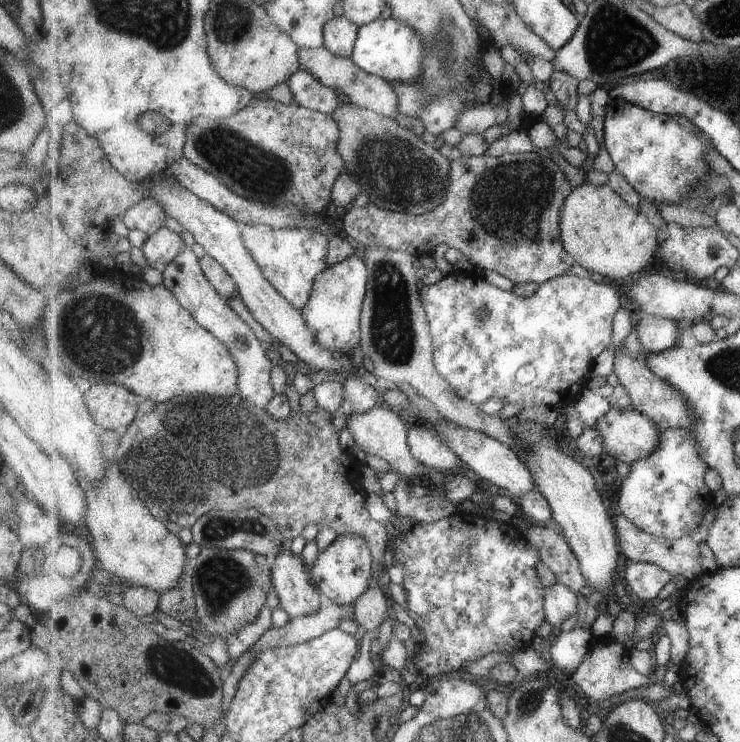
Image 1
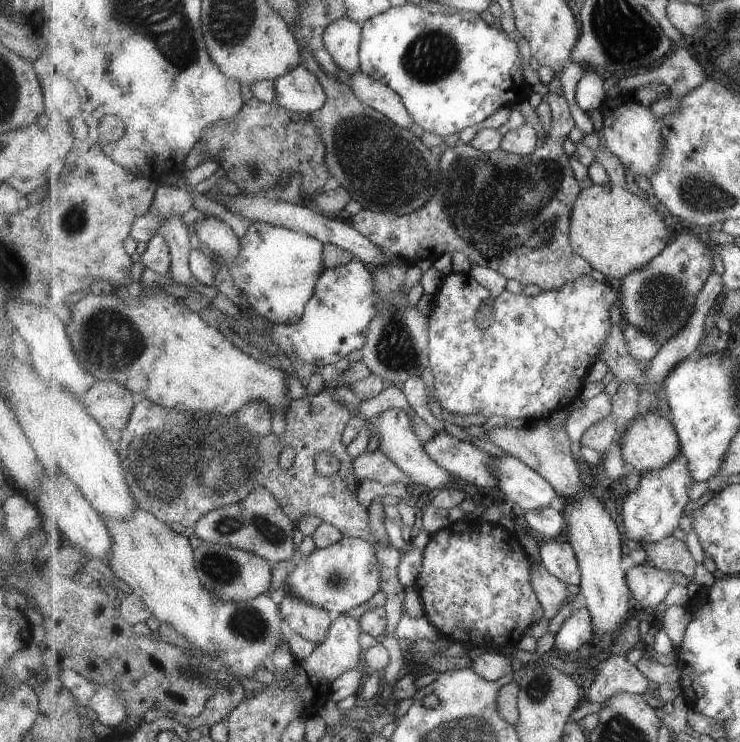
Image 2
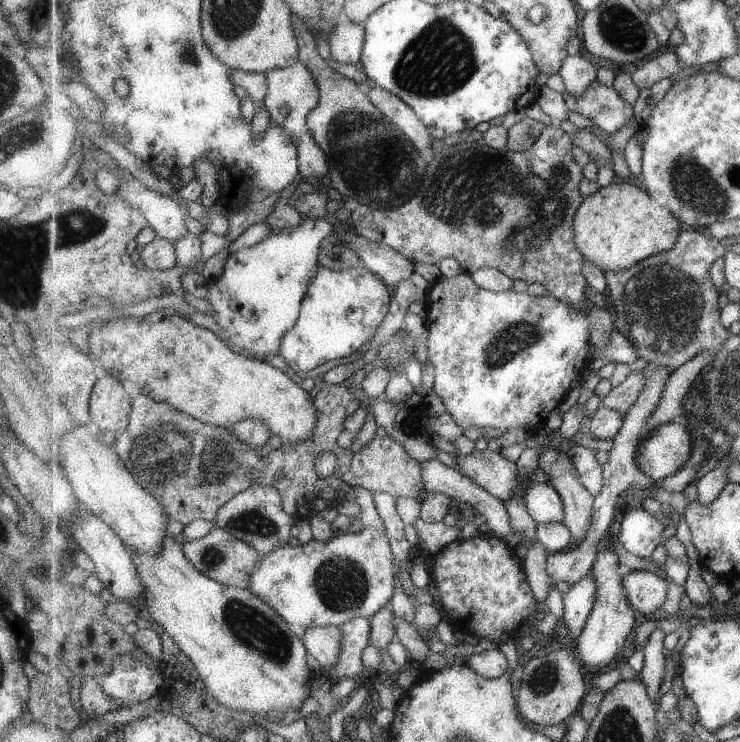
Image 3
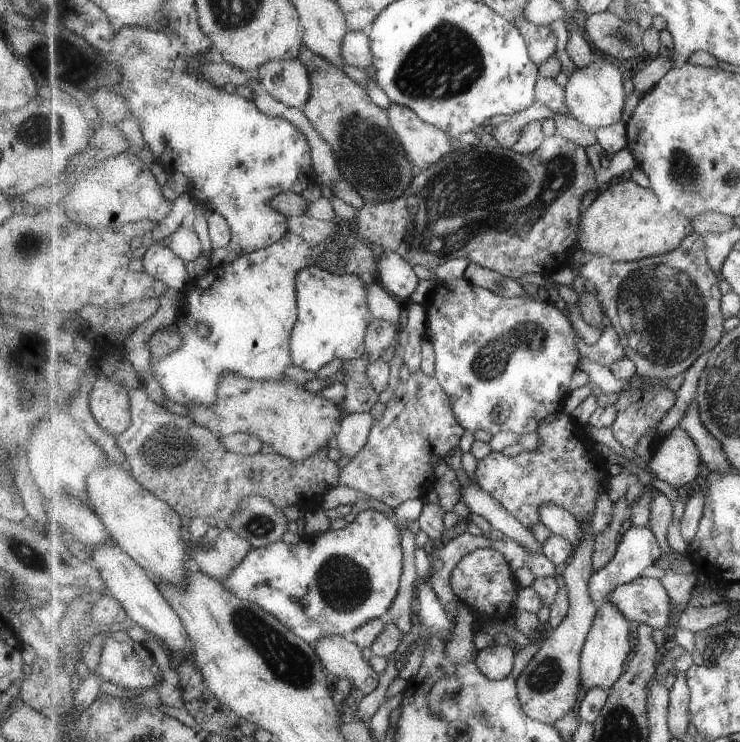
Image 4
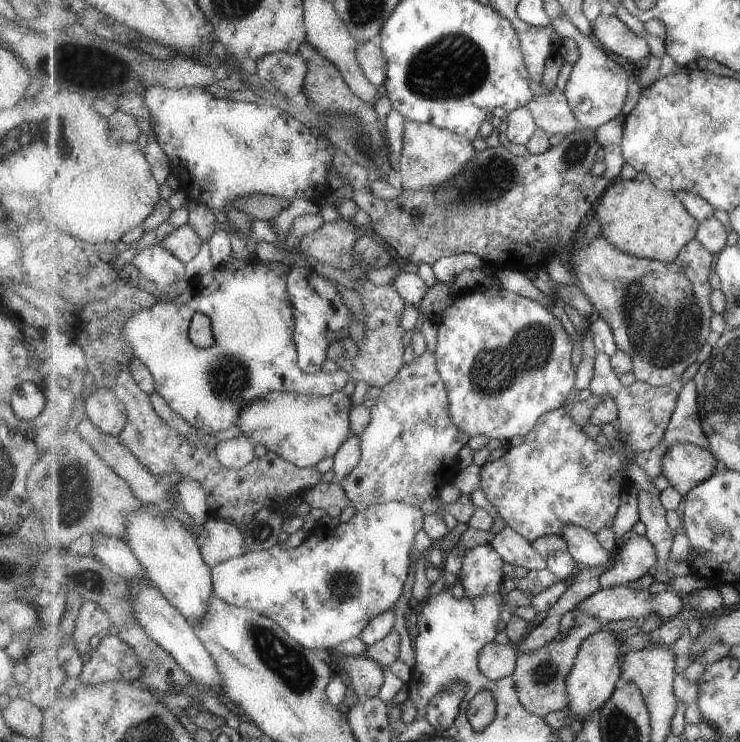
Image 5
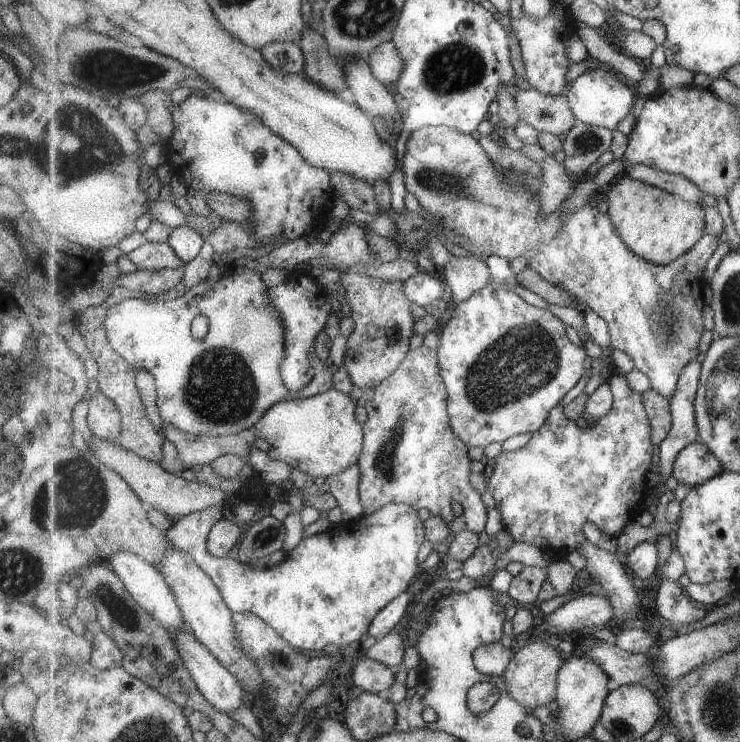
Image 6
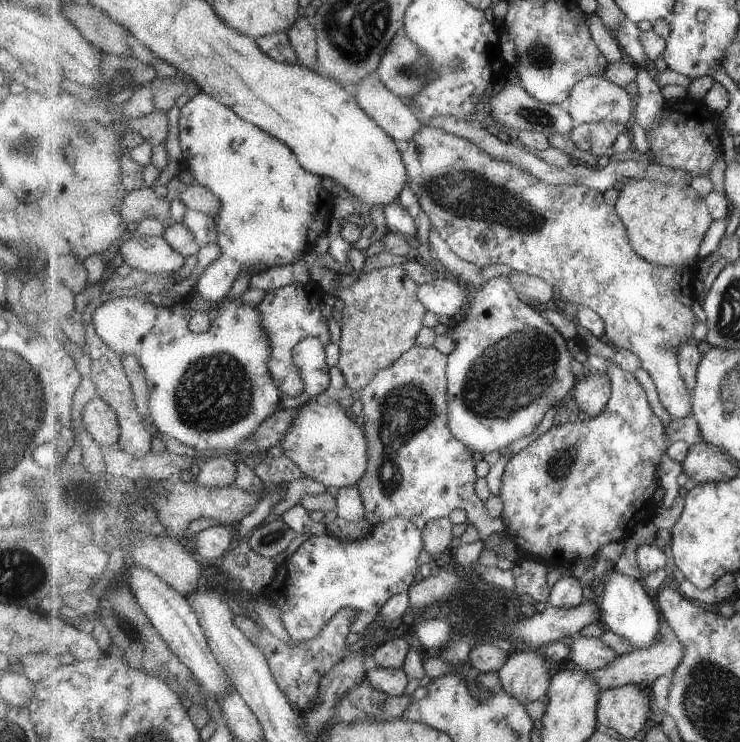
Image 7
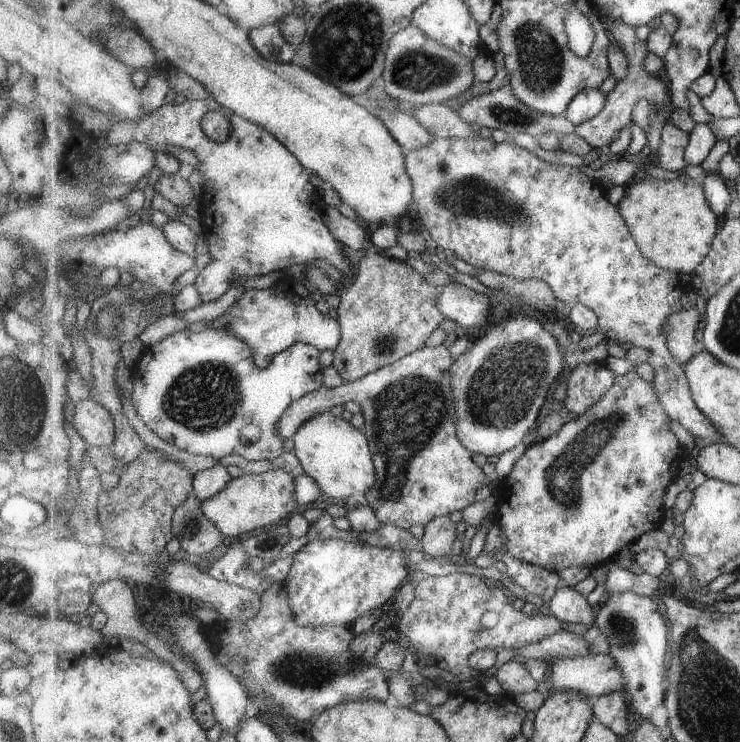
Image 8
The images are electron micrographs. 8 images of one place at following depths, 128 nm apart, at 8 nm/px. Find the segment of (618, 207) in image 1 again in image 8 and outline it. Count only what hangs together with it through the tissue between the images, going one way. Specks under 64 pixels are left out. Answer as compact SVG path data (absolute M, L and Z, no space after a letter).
M647 176L625 190L619 207L641 252L661 268L681 275L692 275L697 270L711 252L711 244L721 229L704 185L689 176L678 176L673 180Z

